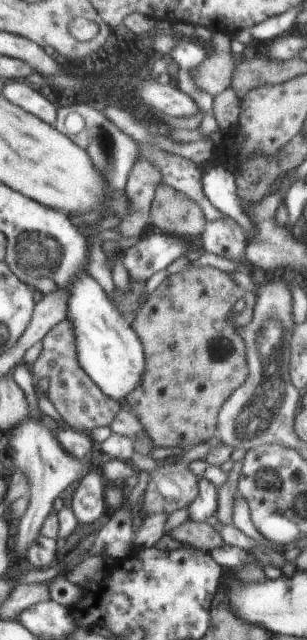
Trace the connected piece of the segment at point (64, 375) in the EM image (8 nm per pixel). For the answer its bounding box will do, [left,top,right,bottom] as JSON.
[29,319,122,433]

